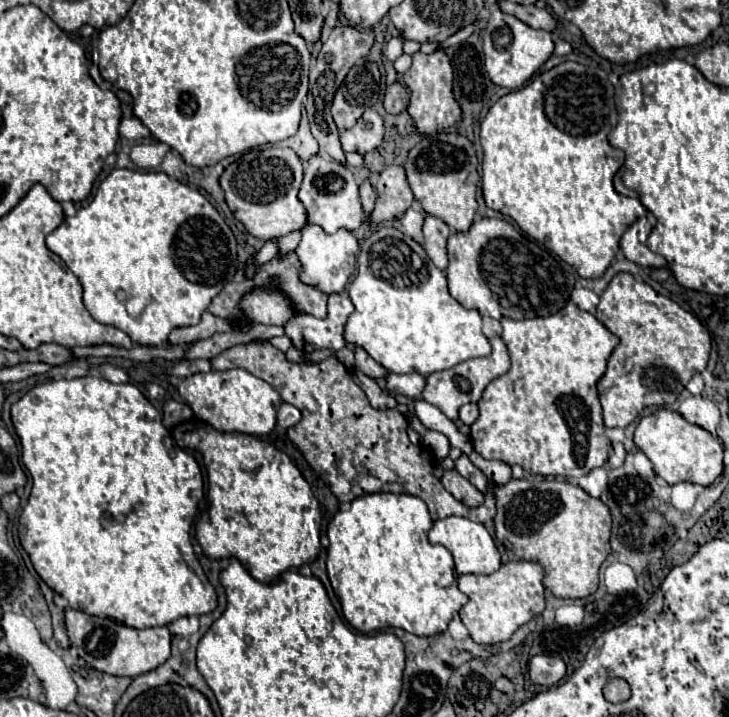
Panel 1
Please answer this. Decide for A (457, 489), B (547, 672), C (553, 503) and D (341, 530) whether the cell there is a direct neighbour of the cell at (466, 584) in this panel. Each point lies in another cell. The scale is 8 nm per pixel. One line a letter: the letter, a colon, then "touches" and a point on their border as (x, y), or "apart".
A: apart
B: apart
C: touches (539, 565)
D: touches (462, 592)

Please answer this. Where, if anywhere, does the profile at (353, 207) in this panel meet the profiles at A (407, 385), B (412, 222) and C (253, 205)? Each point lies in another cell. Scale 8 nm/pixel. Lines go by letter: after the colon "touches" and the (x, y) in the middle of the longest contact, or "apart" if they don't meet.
A: apart
B: apart
C: touches (299, 190)

